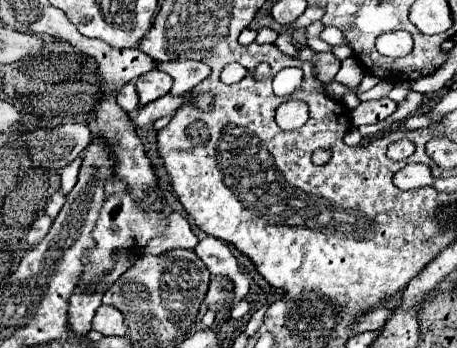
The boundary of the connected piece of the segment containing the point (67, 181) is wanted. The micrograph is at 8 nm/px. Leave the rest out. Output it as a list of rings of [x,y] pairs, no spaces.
[[[82,157],[74,159],[68,167],[64,167],[64,171],[62,171],[62,175],[60,175],[60,191],[62,191],[64,195],[68,195],[70,189],[76,185],[76,177],[78,177],[80,163],[82,163]]]

